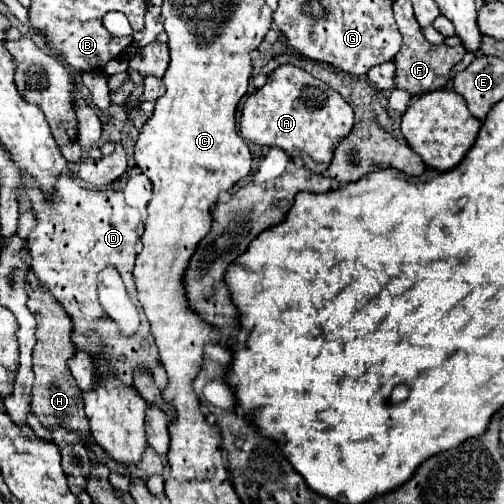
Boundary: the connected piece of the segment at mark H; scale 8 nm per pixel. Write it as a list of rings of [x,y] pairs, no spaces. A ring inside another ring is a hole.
[[[27,279],[27,307],[31,309],[33,317],[37,319],[37,343],[33,347],[33,391],[31,391],[31,411],[39,417],[41,425],[65,425],[67,429],[75,429],[77,433],[87,433],[85,413],[83,413],[83,397],[81,389],[77,387],[71,371],[69,371],[69,357],[75,351],[71,341],[71,319],[63,305],[43,287],[37,279]]]

